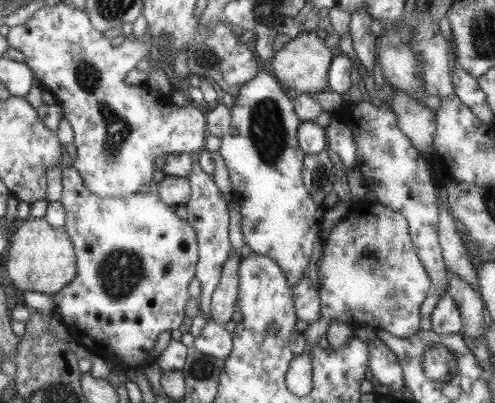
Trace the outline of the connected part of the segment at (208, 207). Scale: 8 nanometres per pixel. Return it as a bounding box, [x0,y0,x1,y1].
[186,162,233,313]

